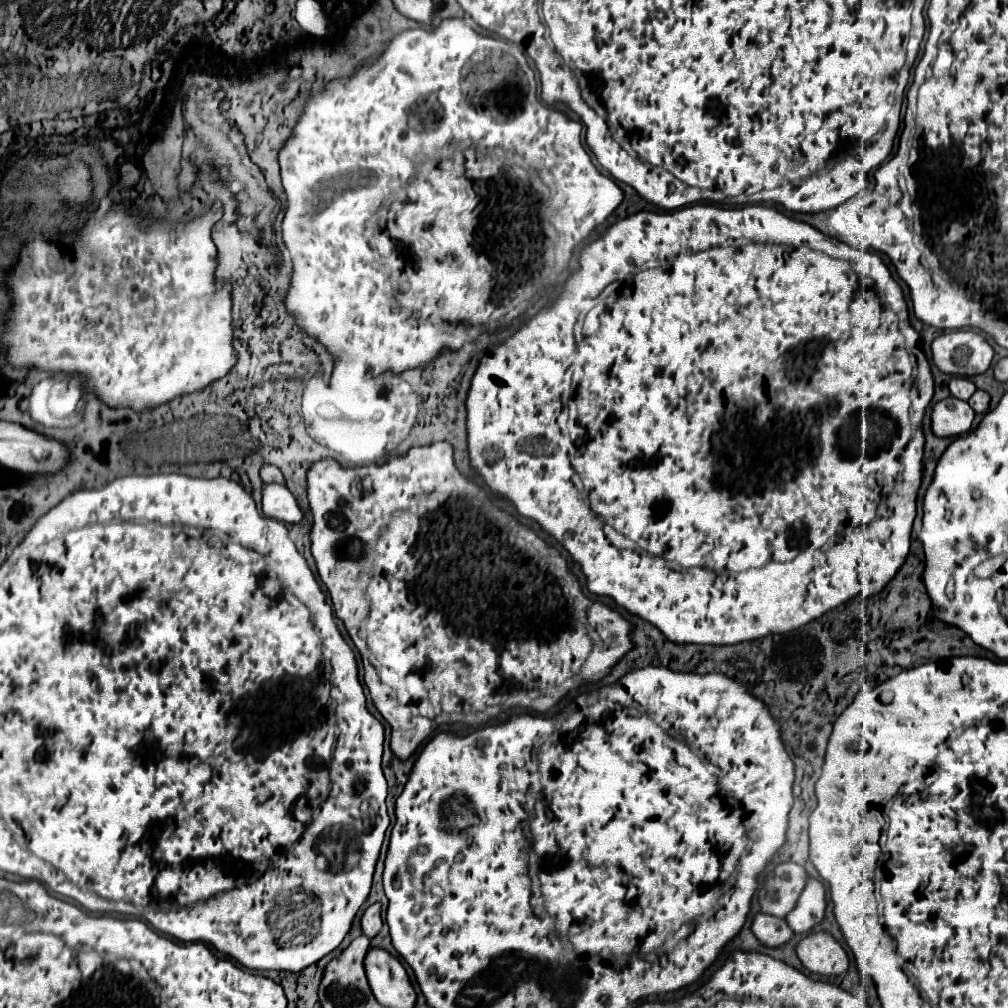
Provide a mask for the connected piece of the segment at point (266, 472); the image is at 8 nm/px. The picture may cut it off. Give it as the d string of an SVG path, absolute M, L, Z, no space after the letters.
M263 466L261 468L261 478L263 478L265 484L273 484L273 482L285 484L285 478L283 478L283 474L277 466Z

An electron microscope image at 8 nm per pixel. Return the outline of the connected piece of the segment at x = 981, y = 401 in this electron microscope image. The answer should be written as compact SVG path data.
M977 390L973 396L971 396L971 400L969 400L969 404L971 404L971 408L977 412L977 414L985 414L987 410L989 410L989 394L987 392L983 392L983 390Z

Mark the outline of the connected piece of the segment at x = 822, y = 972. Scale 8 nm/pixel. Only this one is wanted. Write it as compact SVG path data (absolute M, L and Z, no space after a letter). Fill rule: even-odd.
M825 932L803 938L797 944L797 956L809 972L825 978L845 974L849 968L849 958L845 950L835 942L831 934Z

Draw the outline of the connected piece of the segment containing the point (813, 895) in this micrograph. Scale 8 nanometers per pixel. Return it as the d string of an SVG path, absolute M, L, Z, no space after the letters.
M811 878L807 882L807 890L803 890L799 896L795 912L791 912L791 916L787 916L785 920L795 934L805 934L825 918L825 908L825 888L819 880Z

